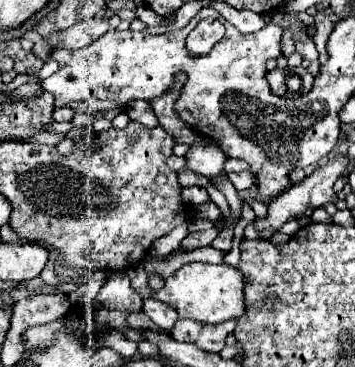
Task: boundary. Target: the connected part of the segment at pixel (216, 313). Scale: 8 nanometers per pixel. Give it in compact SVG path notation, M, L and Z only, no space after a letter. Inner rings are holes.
M186 263L166 279L166 285L154 293L154 299L168 303L182 319L200 323L222 323L238 319L246 311L244 303L246 277L238 267L210 265L210 263Z

